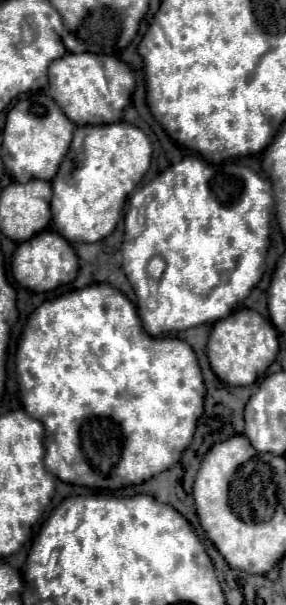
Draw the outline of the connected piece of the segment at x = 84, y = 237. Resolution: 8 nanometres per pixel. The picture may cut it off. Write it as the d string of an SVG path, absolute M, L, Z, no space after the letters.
M125 121L117 125L77 127L73 145L53 179L51 213L57 233L71 243L95 243L107 237L121 219L129 193L147 173L151 151L147 135Z

